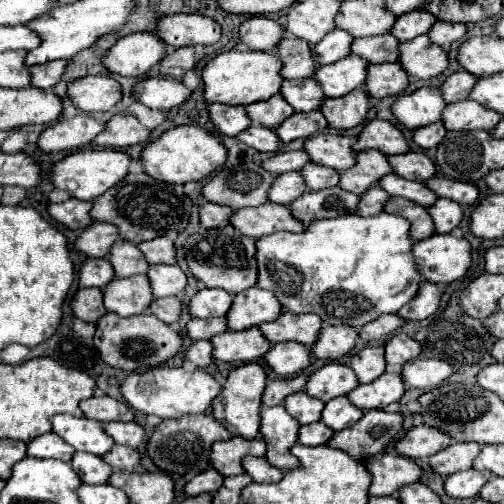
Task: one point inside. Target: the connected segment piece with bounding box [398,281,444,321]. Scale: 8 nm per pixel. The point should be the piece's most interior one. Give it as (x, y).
(427, 303)

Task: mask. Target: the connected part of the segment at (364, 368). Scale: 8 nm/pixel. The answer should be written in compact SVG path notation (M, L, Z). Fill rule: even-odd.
M376 345L376 347L364 347L362 351L358 351L352 359L350 359L350 367L356 373L360 383L372 383L374 379L378 379L384 369L386 369L386 361L384 361L384 347Z

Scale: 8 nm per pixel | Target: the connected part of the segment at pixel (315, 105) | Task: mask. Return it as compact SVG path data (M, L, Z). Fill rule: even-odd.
M314 77L284 81L282 83L282 95L296 111L320 109L324 99L326 99L324 91L320 91L320 83L316 83Z

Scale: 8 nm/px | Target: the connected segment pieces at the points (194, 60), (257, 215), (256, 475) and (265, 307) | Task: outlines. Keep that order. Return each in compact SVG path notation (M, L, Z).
M180 47L168 53L160 63L162 73L166 77L176 77L176 79L182 79L188 71L196 69L196 65L198 65L198 55L194 53L194 47Z
M264 203L256 209L238 209L232 215L232 227L236 227L242 235L260 239L264 235L272 235L276 231L304 231L304 225L292 215L288 205Z
M246 457L242 461L246 473L256 481L256 483L276 483L284 477L284 471L272 467L264 457Z
M252 287L244 293L234 295L234 303L228 311L228 327L232 331L244 331L254 325L274 321L282 313L280 301L272 291Z

